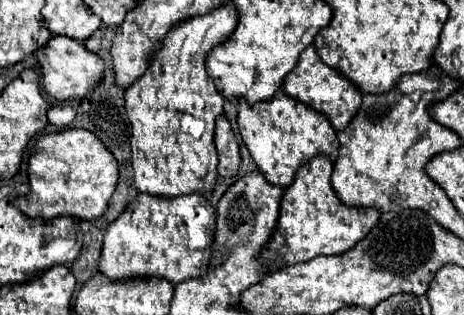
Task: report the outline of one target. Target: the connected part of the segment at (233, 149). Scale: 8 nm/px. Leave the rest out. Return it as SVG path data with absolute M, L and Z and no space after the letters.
M225 116L217 118L217 128L215 128L215 146L219 152L219 176L221 178L231 178L239 172L241 164L241 154L239 154L239 144L231 132L231 126Z

